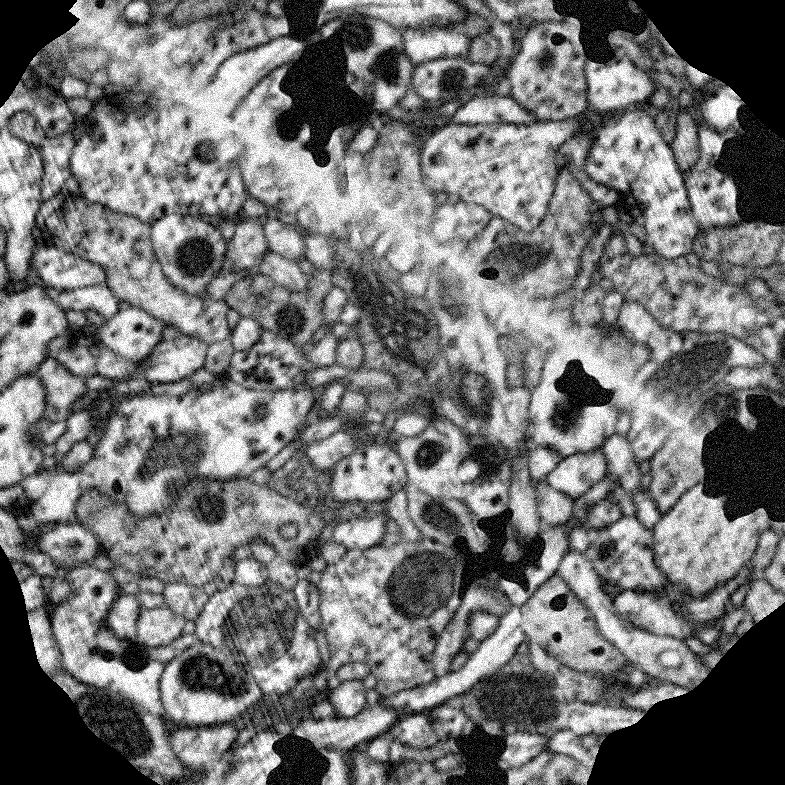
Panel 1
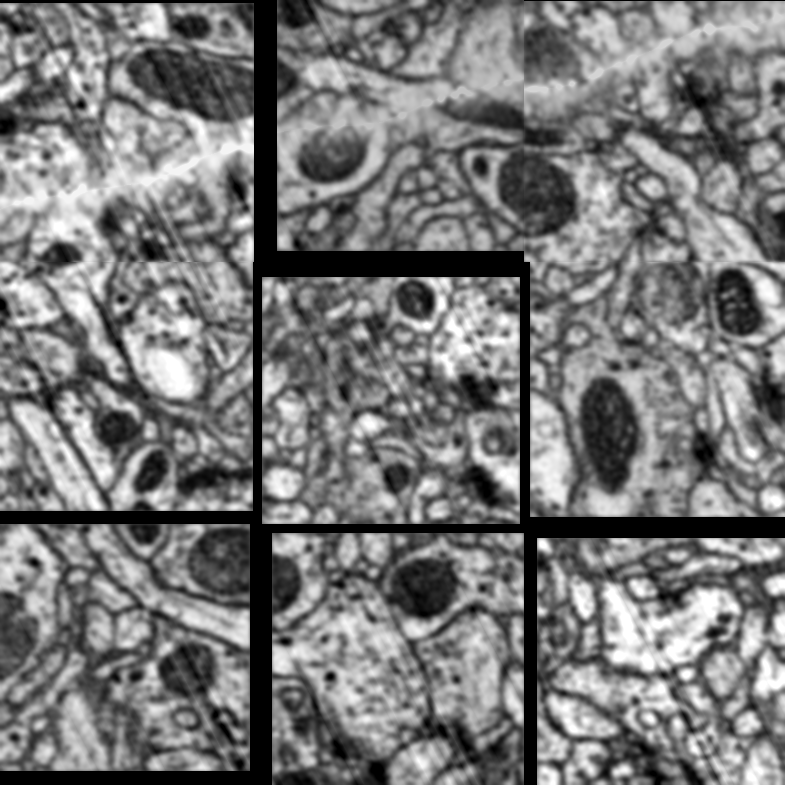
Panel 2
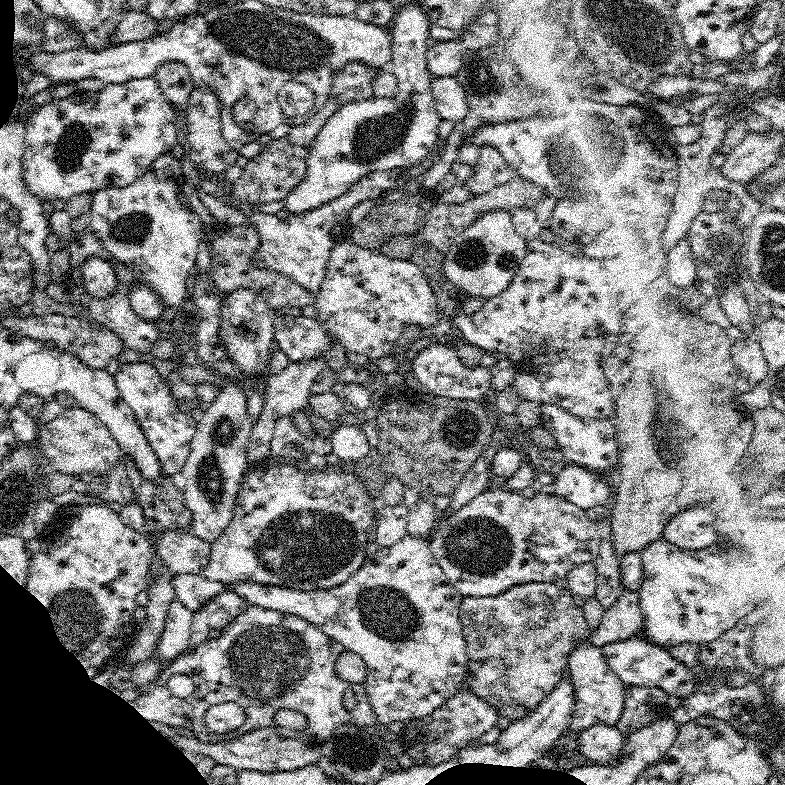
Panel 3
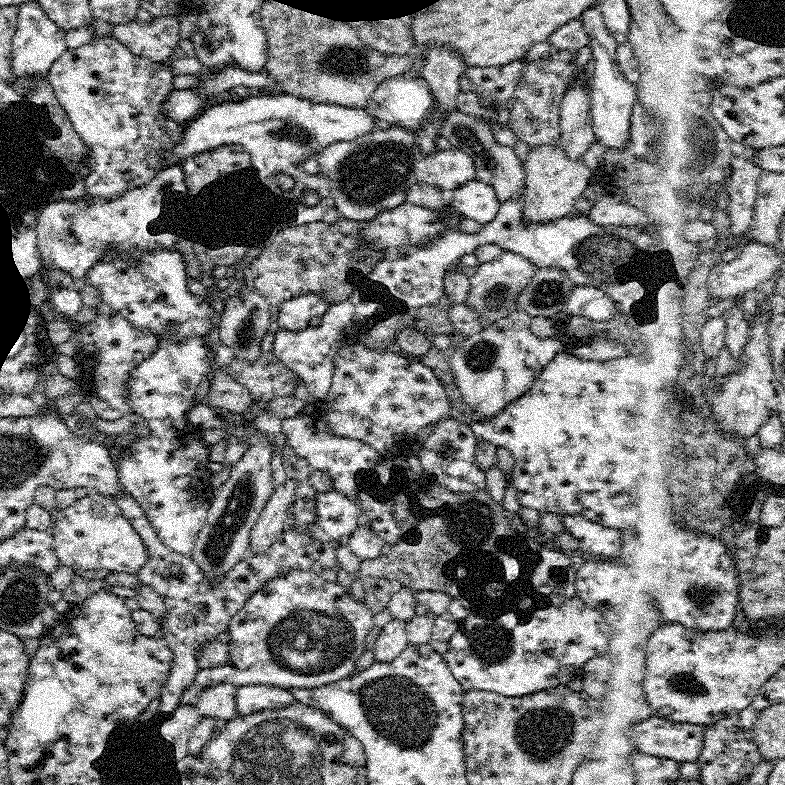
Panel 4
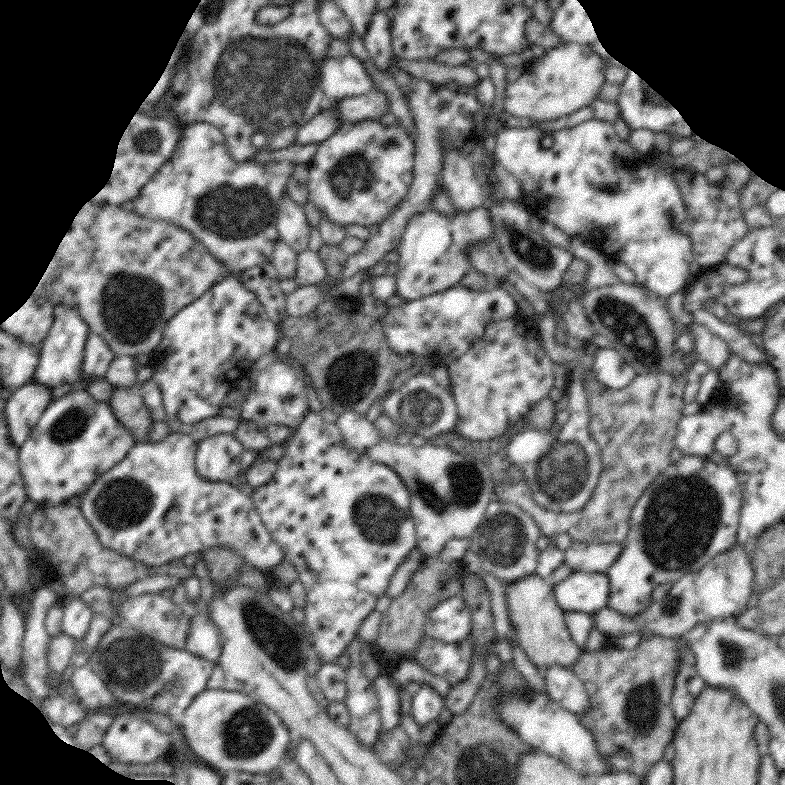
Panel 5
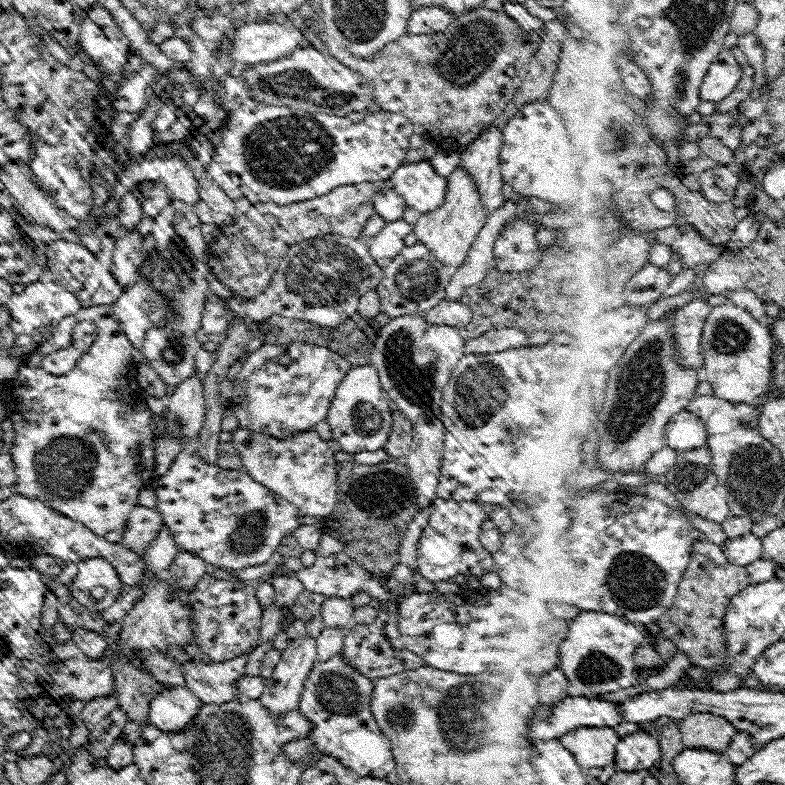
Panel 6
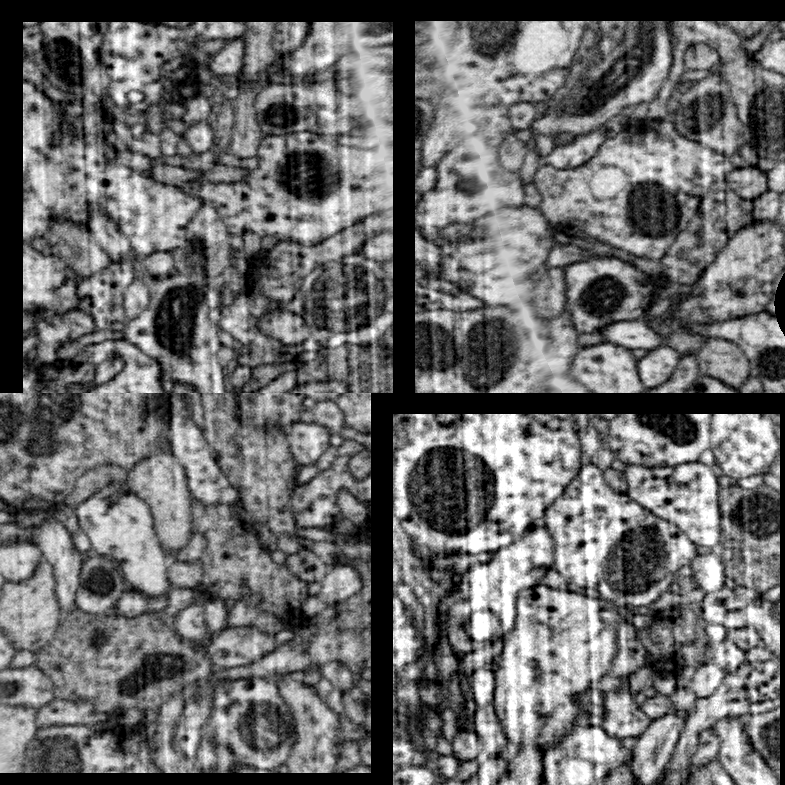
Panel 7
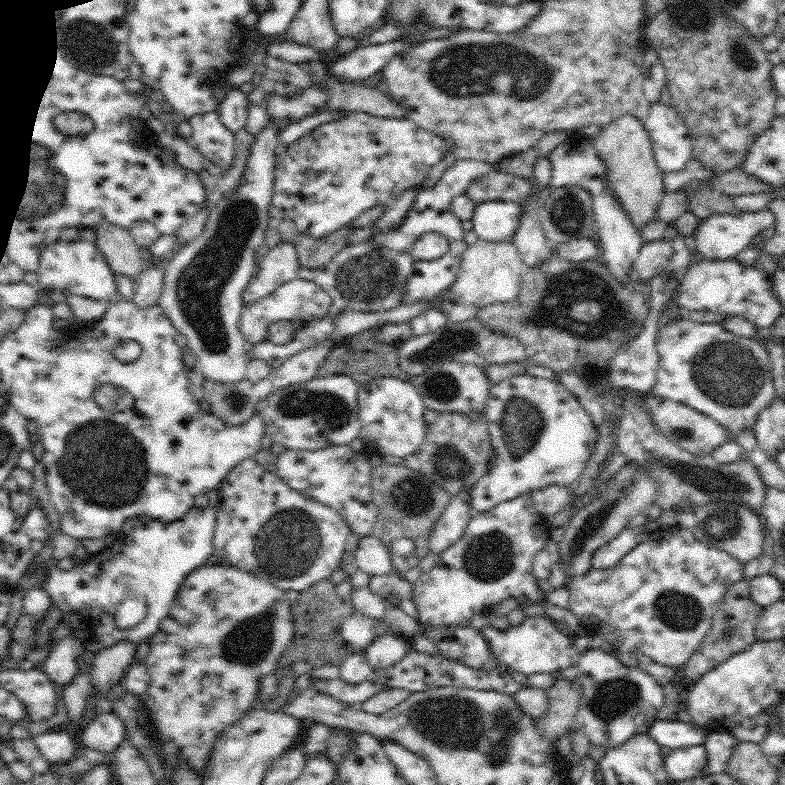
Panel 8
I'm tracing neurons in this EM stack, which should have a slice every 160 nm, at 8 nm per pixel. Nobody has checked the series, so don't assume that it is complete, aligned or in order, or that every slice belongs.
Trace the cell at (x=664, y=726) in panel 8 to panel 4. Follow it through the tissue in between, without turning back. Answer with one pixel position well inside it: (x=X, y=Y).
(x=593, y=775)

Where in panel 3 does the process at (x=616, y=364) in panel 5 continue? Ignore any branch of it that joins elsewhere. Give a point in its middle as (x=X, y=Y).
(x=397, y=133)

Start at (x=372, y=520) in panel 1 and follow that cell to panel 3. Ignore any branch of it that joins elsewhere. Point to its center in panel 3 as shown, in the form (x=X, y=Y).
(x=577, y=221)

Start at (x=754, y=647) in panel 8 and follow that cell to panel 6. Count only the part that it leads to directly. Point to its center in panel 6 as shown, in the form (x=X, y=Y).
(x=755, y=619)

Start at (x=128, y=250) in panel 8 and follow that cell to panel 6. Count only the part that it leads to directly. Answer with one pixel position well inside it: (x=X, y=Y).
(x=18, y=180)

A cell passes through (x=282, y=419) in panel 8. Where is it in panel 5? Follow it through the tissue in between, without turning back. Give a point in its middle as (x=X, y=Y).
(x=496, y=382)

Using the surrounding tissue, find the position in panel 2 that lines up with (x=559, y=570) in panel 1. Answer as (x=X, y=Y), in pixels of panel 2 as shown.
(x=453, y=68)

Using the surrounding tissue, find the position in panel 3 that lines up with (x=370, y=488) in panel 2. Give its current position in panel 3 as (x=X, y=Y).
(x=438, y=441)

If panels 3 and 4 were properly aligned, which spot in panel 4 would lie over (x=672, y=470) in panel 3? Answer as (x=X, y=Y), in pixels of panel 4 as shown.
(x=687, y=550)

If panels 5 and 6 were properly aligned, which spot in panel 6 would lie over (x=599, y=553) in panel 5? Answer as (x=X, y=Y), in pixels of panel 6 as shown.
(x=369, y=194)

